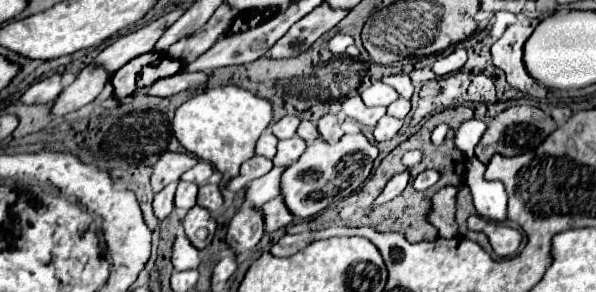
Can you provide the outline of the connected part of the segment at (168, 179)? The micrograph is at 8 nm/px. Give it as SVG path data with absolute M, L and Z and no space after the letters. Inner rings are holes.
M164 153L156 161L154 173L152 173L152 189L154 189L154 193L158 193L168 183L180 181L182 173L188 171L190 167L194 167L196 163L198 163L198 159L194 155L186 155L186 153Z

